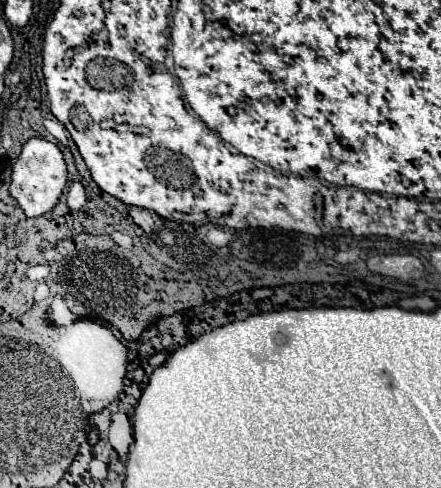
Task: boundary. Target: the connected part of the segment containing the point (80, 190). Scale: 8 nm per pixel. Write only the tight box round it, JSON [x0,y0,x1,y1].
[66,181,86,209]

